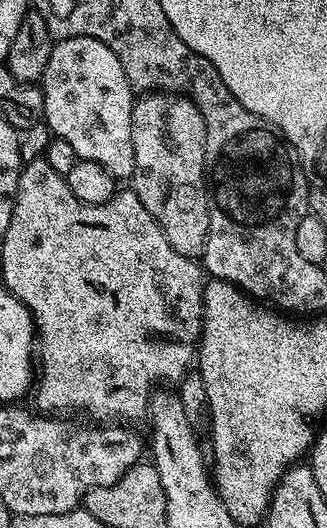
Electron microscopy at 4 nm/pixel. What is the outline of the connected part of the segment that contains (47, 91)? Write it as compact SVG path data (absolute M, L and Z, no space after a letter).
M65 37L57 40L50 51L50 63L42 78L44 90L44 115L49 130L55 136L66 139L74 147L77 158L90 163L98 163L110 171L117 179L131 178L134 171L134 139L132 138L132 107L134 91L118 63L118 55L93 37Z

